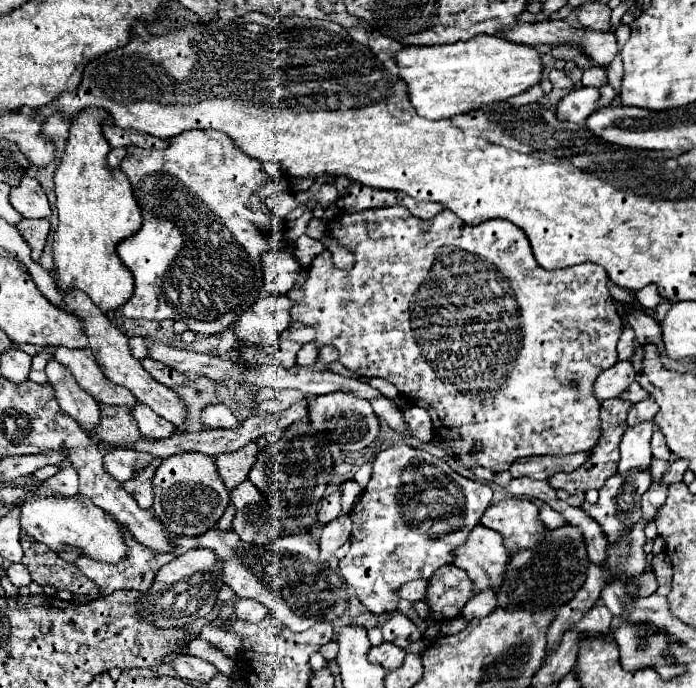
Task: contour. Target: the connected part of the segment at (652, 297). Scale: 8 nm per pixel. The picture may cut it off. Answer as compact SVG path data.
M645 289L637 291L635 297L637 297L637 301L639 301L643 307L647 307L647 309L655 309L655 307L661 303L659 293L645 293Z

